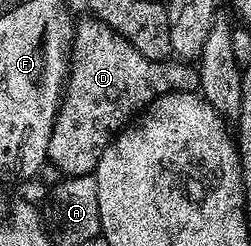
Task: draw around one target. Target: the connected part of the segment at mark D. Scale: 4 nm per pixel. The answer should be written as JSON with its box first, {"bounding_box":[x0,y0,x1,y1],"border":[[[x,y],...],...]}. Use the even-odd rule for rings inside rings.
{"bounding_box":[48,18,198,176],"border":[[[93,18],[79,19],[74,29],[74,42],[70,50],[70,71],[66,78],[66,86],[62,93],[62,103],[58,105],[58,116],[54,119],[54,129],[52,130],[52,138],[48,142],[48,160],[52,165],[62,171],[66,176],[89,176],[93,173],[94,167],[100,162],[100,158],[104,154],[104,150],[110,141],[130,123],[131,119],[138,115],[143,108],[149,108],[153,100],[158,100],[162,96],[168,95],[170,92],[198,92],[198,70],[193,63],[183,62],[177,58],[167,58],[164,60],[153,60],[152,58],[144,58],[144,54],[140,54],[140,50],[136,50],[136,46],[132,46],[123,38],[119,32],[113,32],[104,22]]]}

